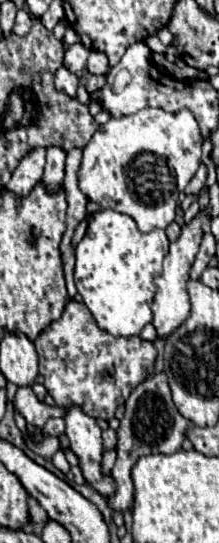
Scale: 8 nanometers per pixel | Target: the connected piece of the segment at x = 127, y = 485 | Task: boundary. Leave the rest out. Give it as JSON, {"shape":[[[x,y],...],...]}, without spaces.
{"shape":[[[157,372],[153,378],[141,382],[125,402],[125,416],[121,420],[121,426],[117,428],[117,462],[111,470],[115,484],[117,484],[117,490],[109,498],[109,504],[115,510],[127,510],[131,506],[133,482],[131,482],[129,472],[131,472],[133,464],[141,456],[159,454],[159,452],[173,454],[181,448],[181,442],[185,440],[185,434],[187,434],[191,422],[179,414],[169,392],[171,390],[169,390],[169,384],[165,380],[165,374]]]}

